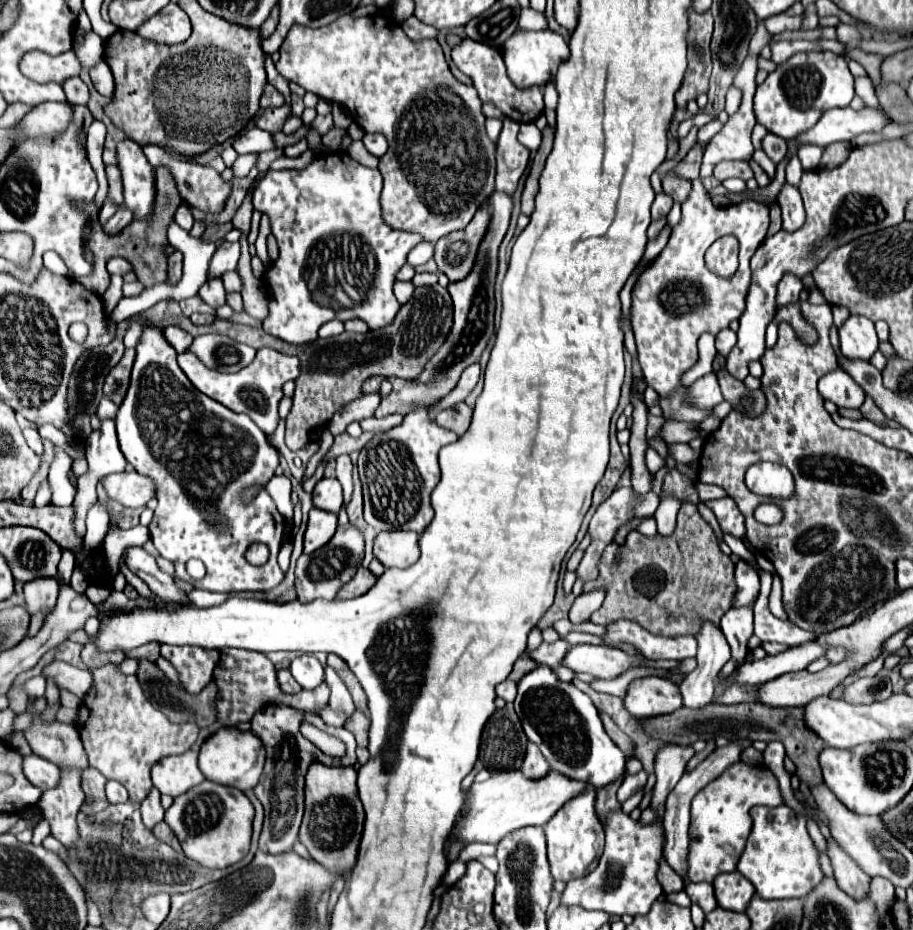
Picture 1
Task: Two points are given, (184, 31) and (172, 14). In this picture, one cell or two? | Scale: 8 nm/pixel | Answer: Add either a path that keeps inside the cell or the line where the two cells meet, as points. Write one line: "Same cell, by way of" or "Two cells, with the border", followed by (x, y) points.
Same cell, by way of (177, 24)

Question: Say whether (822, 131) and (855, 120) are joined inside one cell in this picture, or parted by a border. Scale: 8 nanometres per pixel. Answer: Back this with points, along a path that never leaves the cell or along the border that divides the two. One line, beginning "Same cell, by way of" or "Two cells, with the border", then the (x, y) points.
Same cell, by way of (839, 130)

